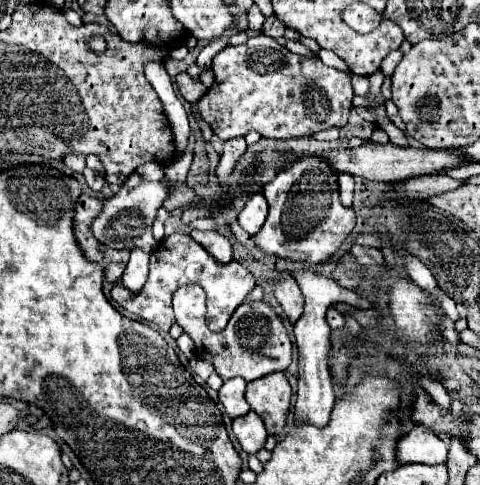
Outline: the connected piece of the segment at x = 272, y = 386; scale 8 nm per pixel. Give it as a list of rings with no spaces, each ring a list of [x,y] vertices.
[[[283,372],[249,382],[245,398],[251,410],[263,418],[269,434],[279,434],[283,430],[291,404],[291,386]]]

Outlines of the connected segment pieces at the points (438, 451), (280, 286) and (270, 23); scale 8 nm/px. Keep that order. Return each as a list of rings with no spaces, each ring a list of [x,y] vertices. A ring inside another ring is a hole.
[[[425,426],[411,430],[399,442],[399,464],[447,464],[445,442]]]
[[[283,274],[283,278],[277,282],[275,286],[275,298],[277,302],[281,304],[281,308],[285,310],[287,318],[295,324],[301,314],[303,314],[303,306],[305,306],[305,300],[303,300],[303,294],[301,294],[301,288],[299,284],[295,282],[293,276],[289,274]]]
[[[269,16],[269,18],[265,18],[261,32],[263,32],[265,36],[271,36],[271,38],[275,38],[275,40],[283,40],[285,26],[283,26],[283,24],[281,24],[281,22],[279,22],[275,16]]]

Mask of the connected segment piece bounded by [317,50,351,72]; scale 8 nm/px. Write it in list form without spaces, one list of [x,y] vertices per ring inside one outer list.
[[[319,50],[317,52],[317,56],[321,58],[321,62],[325,62],[327,66],[331,66],[331,68],[339,68],[339,70],[343,70],[343,72],[351,72],[349,70],[349,66],[345,64],[345,60],[343,58],[339,58],[333,50]]]

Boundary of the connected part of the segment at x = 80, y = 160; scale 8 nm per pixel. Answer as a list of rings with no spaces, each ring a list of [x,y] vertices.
[[[69,152],[69,154],[65,154],[63,162],[65,162],[75,174],[81,174],[83,168],[85,168],[85,156],[83,156],[83,154],[77,154],[77,152]]]

